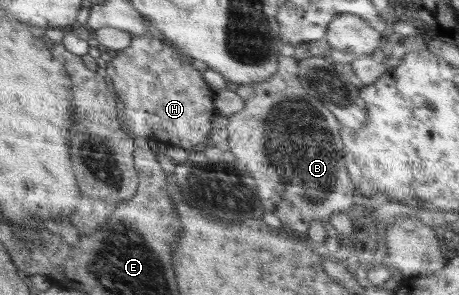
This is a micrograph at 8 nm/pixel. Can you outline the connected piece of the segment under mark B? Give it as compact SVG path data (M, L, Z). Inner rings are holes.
M279 52L278 70L269 79L234 86L234 92L243 98L245 107L228 118L228 141L224 148L233 152L255 179L265 211L275 213L281 223L293 231L306 233L312 221L327 222L331 214L349 209L357 193L357 186L343 165L344 147L340 136L343 125L314 95L302 87L297 63L299 57L285 57Z

